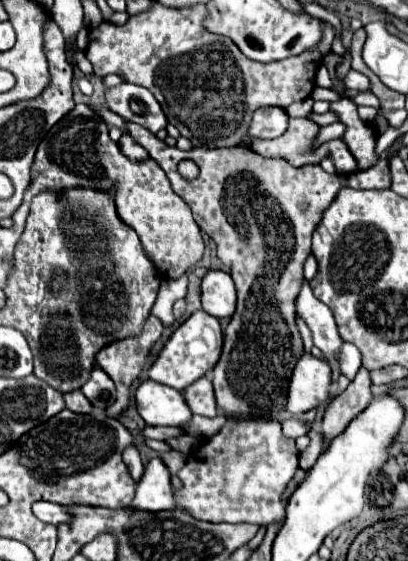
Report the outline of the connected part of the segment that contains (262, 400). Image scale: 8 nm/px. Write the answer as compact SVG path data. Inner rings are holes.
M90 106L90 108L108 126L118 128L122 134L130 132L130 136L142 148L146 148L150 158L158 162L158 166L170 178L172 190L180 194L180 198L192 208L196 224L216 242L218 258L232 272L232 280L238 292L238 306L236 306L236 312L232 314L230 324L224 330L222 354L218 364L212 370L212 384L214 384L220 412L224 416L238 416L238 418L278 416L286 404L286 386L290 382L294 362L298 362L298 358L304 352L302 338L296 328L294 298L298 296L298 286L302 286L302 278L304 278L302 264L310 256L312 232L316 230L324 210L332 204L334 196L342 186L350 186L357 190L390 188L390 162L382 158L374 168L346 176L346 174L328 174L320 166L294 168L282 160L262 158L260 154L254 154L254 150L244 146L234 146L234 148L204 148L204 146L196 148L194 146L184 152L184 150L178 150L176 146L168 146L166 142L158 140L150 130L142 126L134 126L128 122L128 130L126 130L126 122L118 114L110 112L110 108L106 106ZM182 160L196 162L196 166L200 168L198 178L186 180L178 172L178 164Z

